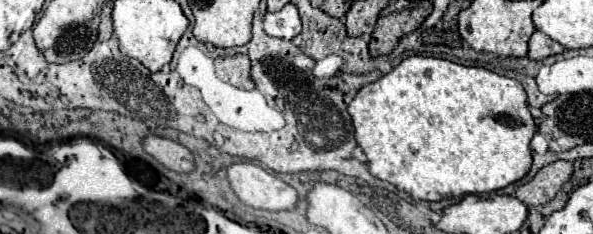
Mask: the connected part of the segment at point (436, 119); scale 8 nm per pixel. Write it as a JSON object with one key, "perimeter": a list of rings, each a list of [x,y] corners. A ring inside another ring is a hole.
{"perimeter":[[[411,56],[407,60],[403,60],[397,68],[393,68],[389,74],[381,76],[377,82],[363,86],[355,98],[349,104],[349,114],[353,118],[353,128],[355,128],[355,140],[361,146],[361,150],[367,156],[367,166],[369,172],[373,176],[377,176],[379,180],[391,182],[395,184],[399,190],[409,192],[413,198],[417,200],[441,200],[441,198],[449,198],[449,196],[465,196],[465,194],[483,194],[483,192],[493,192],[499,188],[505,188],[517,180],[521,180],[531,166],[531,148],[529,142],[537,130],[533,116],[529,114],[527,108],[527,96],[523,86],[507,76],[499,76],[491,70],[485,68],[477,68],[477,66],[463,66],[463,64],[455,64],[451,60],[445,58],[431,58],[431,56]]]}

